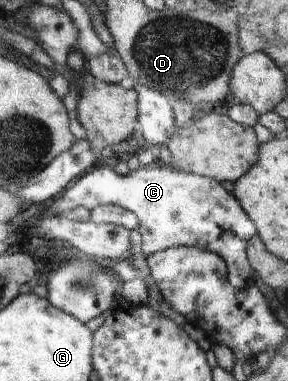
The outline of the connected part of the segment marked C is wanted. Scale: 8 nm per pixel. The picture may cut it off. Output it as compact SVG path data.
M160 162L130 171L126 176L116 174L112 166L100 166L77 179L66 194L55 199L53 208L58 216L75 206L85 206L91 211L101 205L116 205L137 216L145 255L170 247L201 248L223 258L228 266L228 280L235 289L243 290L253 281L248 246L258 234L256 224L217 180L185 173Z

